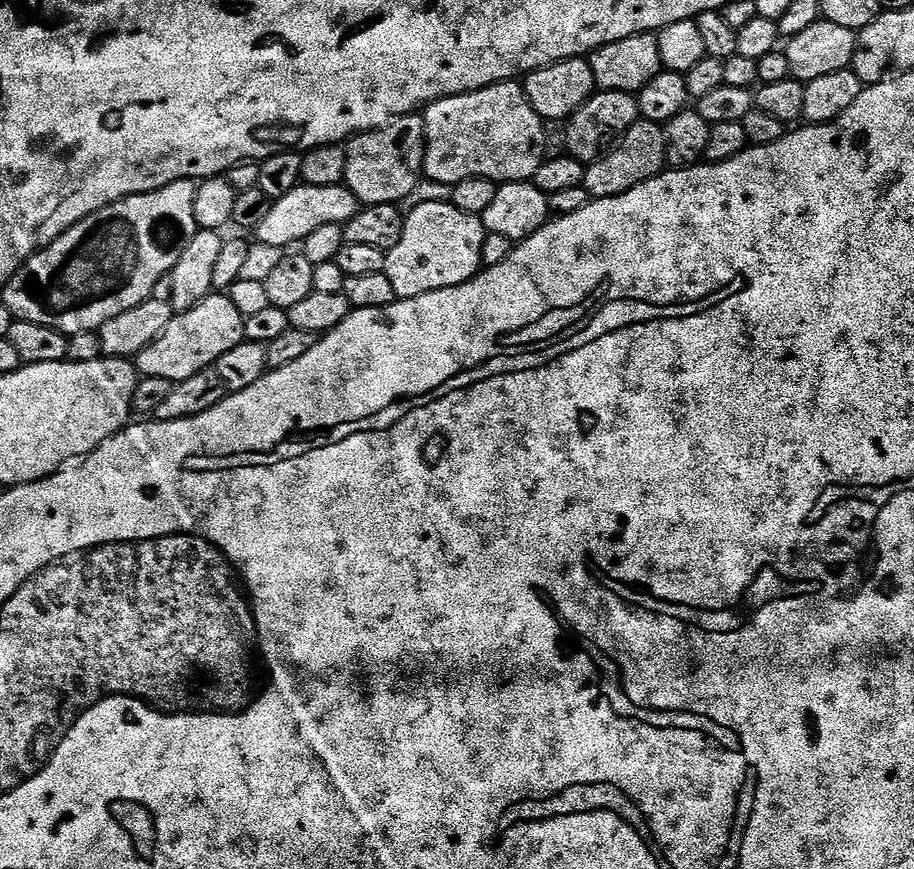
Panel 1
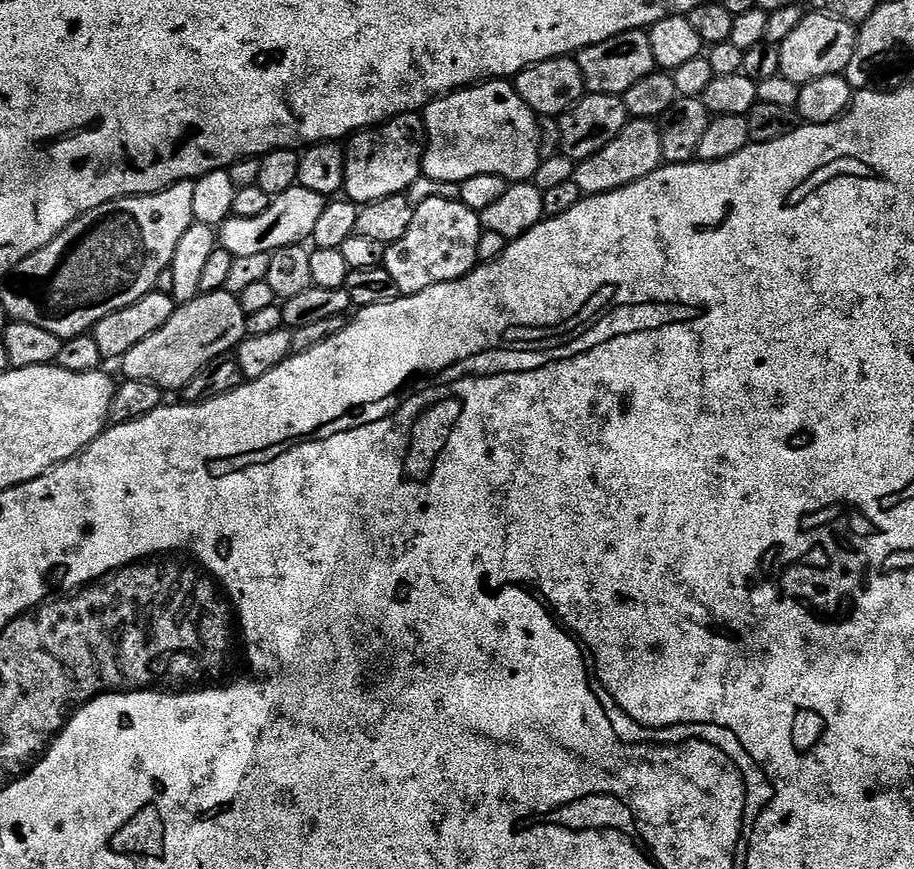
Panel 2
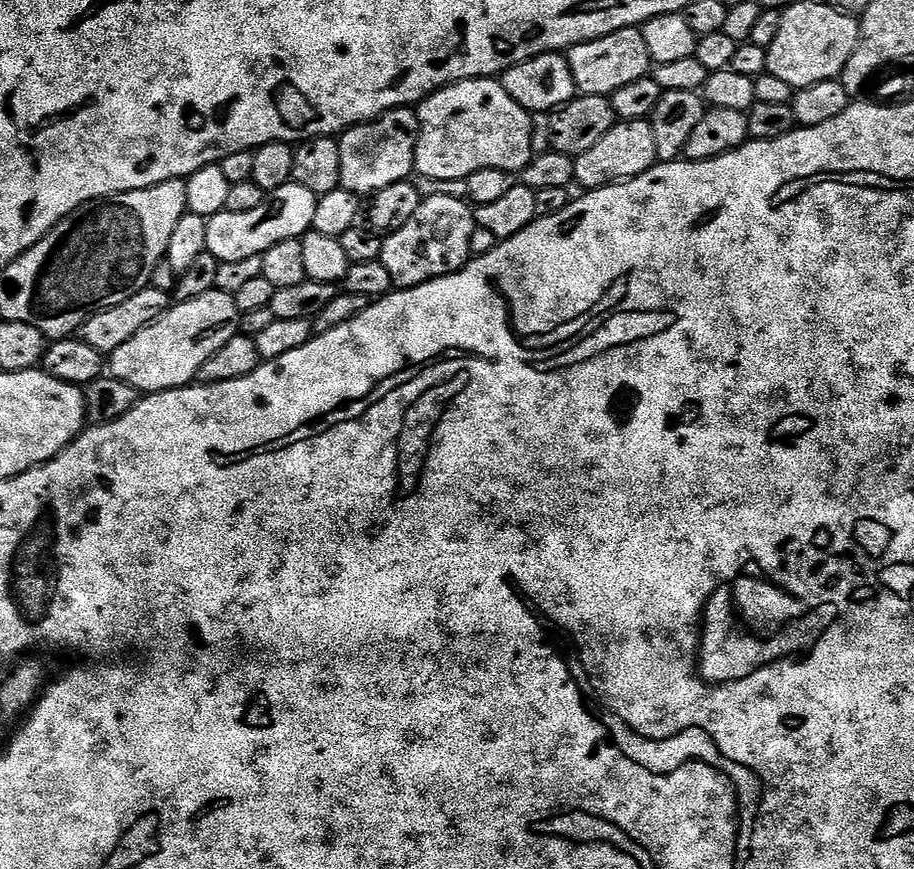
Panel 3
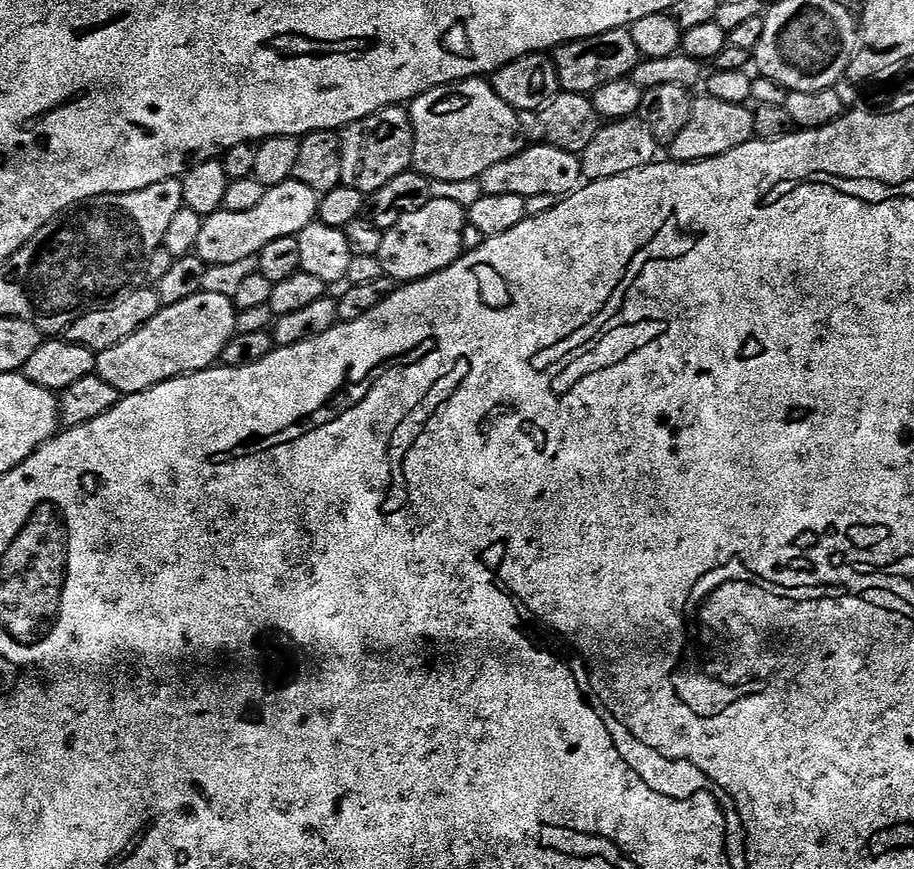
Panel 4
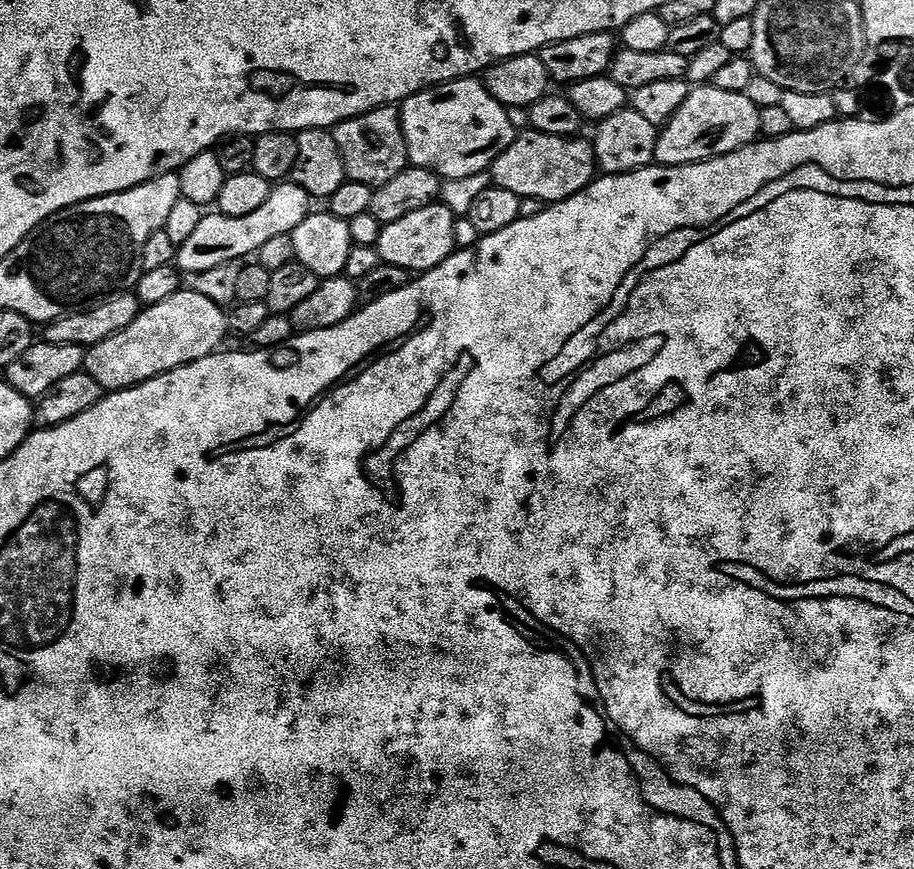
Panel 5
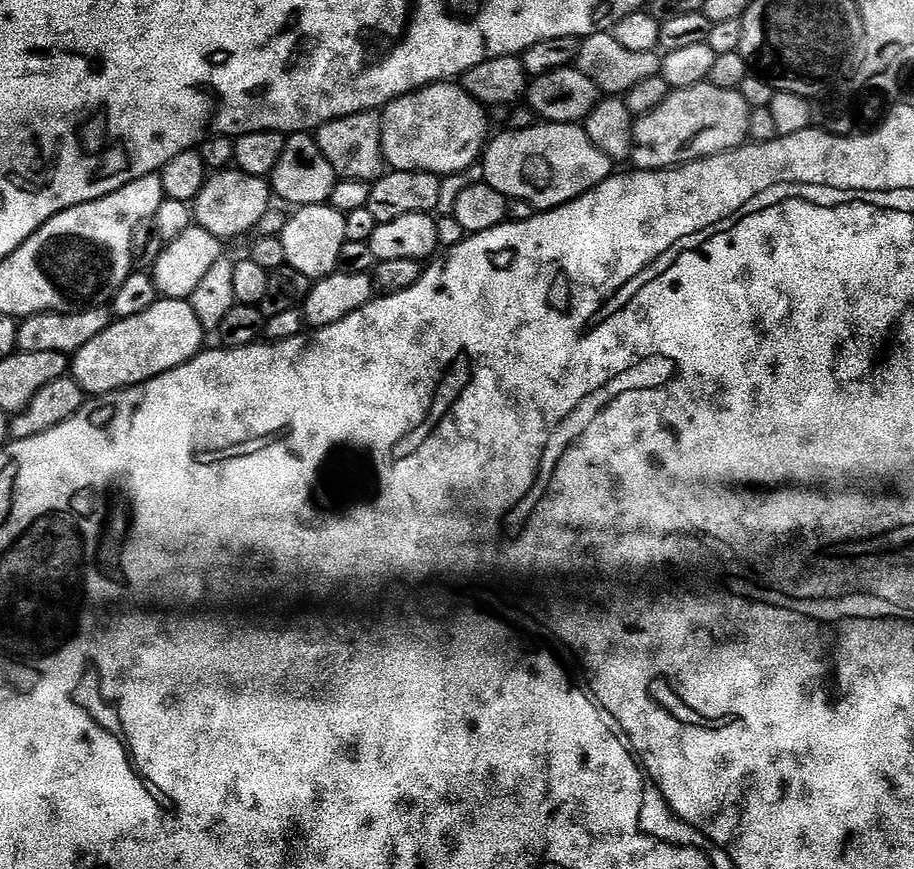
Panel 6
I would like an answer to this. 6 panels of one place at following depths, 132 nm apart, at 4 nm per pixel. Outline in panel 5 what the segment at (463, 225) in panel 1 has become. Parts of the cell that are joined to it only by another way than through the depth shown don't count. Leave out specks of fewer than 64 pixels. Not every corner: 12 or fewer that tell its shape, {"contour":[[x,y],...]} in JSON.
{"contour":[[441,202],[385,224],[385,264],[429,272],[457,251]]}

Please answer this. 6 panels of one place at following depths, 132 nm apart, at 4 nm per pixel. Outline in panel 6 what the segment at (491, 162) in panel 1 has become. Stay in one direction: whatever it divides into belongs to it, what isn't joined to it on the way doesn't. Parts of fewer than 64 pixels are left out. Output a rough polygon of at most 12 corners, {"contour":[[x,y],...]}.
{"contour":[[456,82],[429,84],[379,113],[389,169],[466,171],[490,116]]}

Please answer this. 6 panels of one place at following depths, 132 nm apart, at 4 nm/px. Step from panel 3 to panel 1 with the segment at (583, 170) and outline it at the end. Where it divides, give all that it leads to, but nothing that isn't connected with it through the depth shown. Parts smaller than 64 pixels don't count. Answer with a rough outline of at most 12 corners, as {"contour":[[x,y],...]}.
{"contour":[[639,119],[584,170],[601,200],[659,176],[668,164],[664,128]]}

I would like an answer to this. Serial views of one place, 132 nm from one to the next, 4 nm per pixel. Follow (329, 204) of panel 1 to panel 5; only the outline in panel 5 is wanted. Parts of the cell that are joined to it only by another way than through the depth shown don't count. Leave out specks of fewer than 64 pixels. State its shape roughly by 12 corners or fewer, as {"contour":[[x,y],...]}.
{"contour":[[280,182],[246,218],[201,215],[175,267],[199,274],[291,236],[313,197]]}

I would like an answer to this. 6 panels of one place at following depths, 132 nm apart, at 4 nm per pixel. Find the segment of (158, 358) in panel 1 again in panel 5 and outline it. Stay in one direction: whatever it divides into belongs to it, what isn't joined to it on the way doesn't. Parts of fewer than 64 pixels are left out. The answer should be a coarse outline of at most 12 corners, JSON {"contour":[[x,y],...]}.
{"contour":[[181,290],[87,349],[108,392],[198,362],[225,309]]}

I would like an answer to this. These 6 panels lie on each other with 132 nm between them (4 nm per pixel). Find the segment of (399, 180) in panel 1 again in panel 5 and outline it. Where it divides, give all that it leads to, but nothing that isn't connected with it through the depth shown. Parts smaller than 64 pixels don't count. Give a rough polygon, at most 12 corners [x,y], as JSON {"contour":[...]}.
{"contour":[[395,107],[331,129],[344,175],[379,186],[409,167]]}

